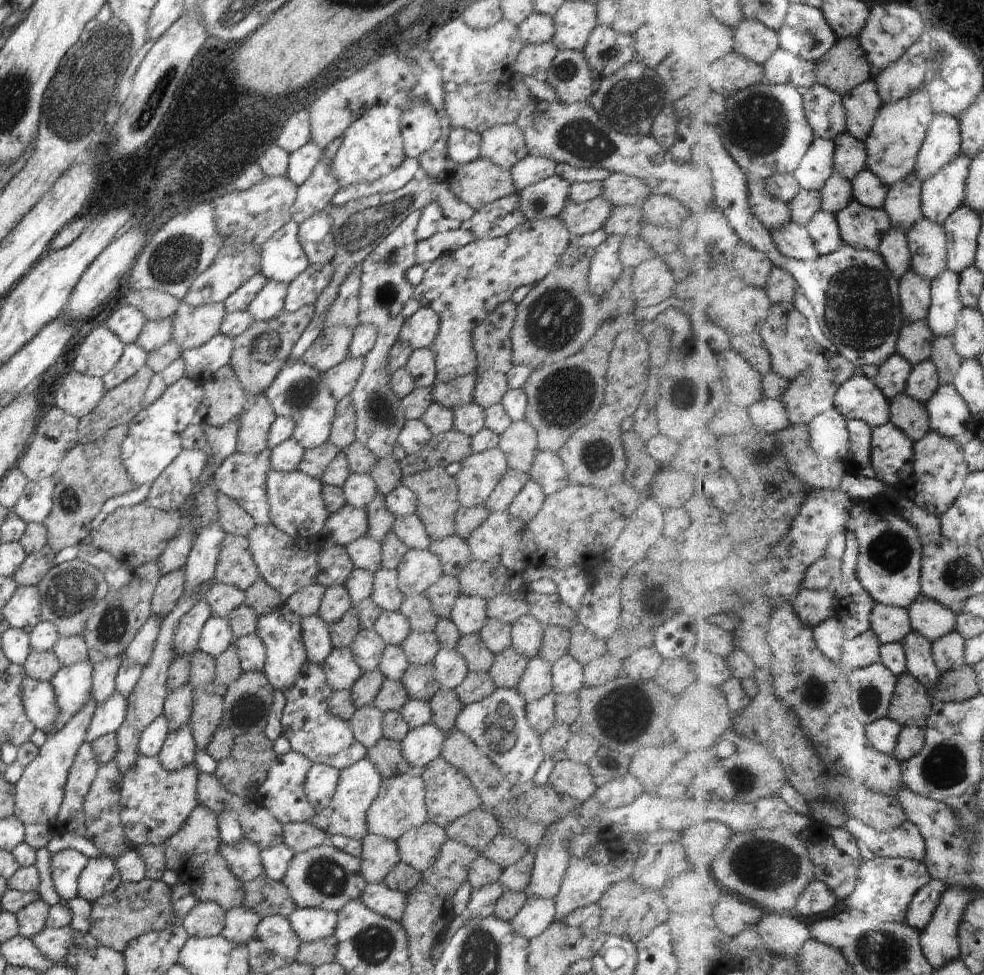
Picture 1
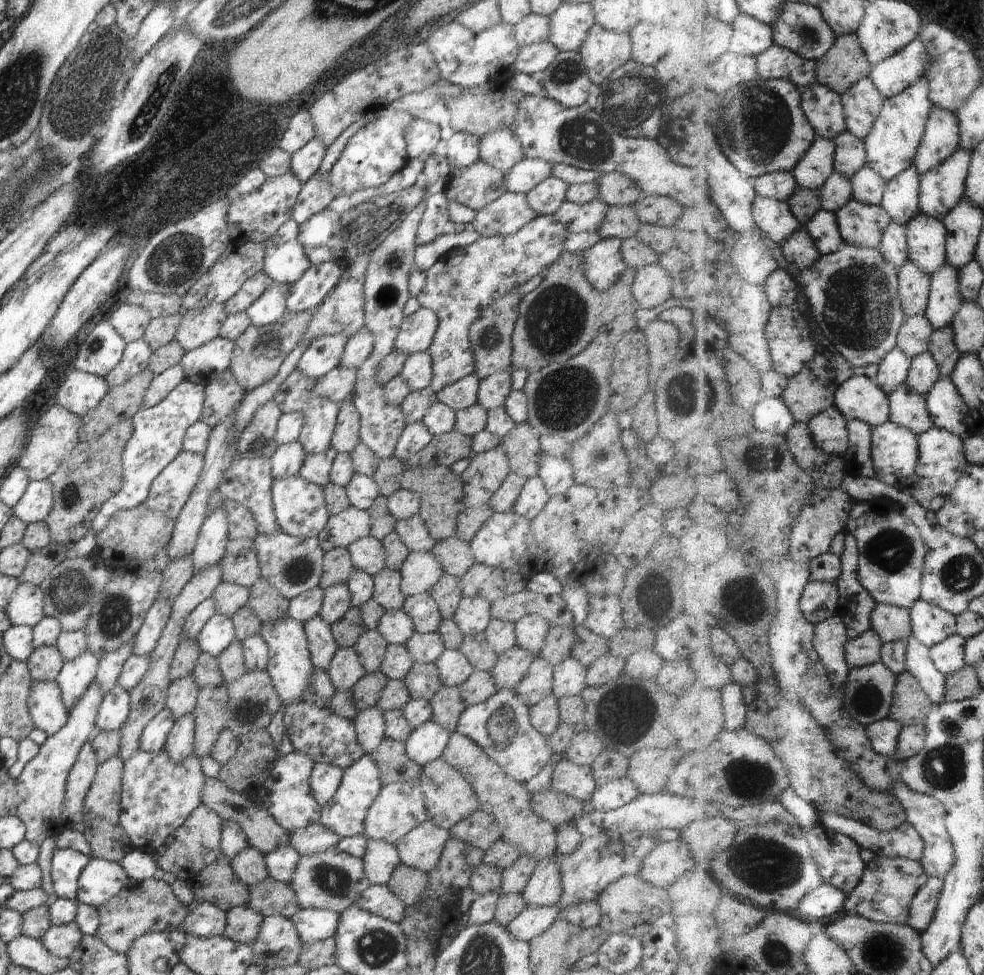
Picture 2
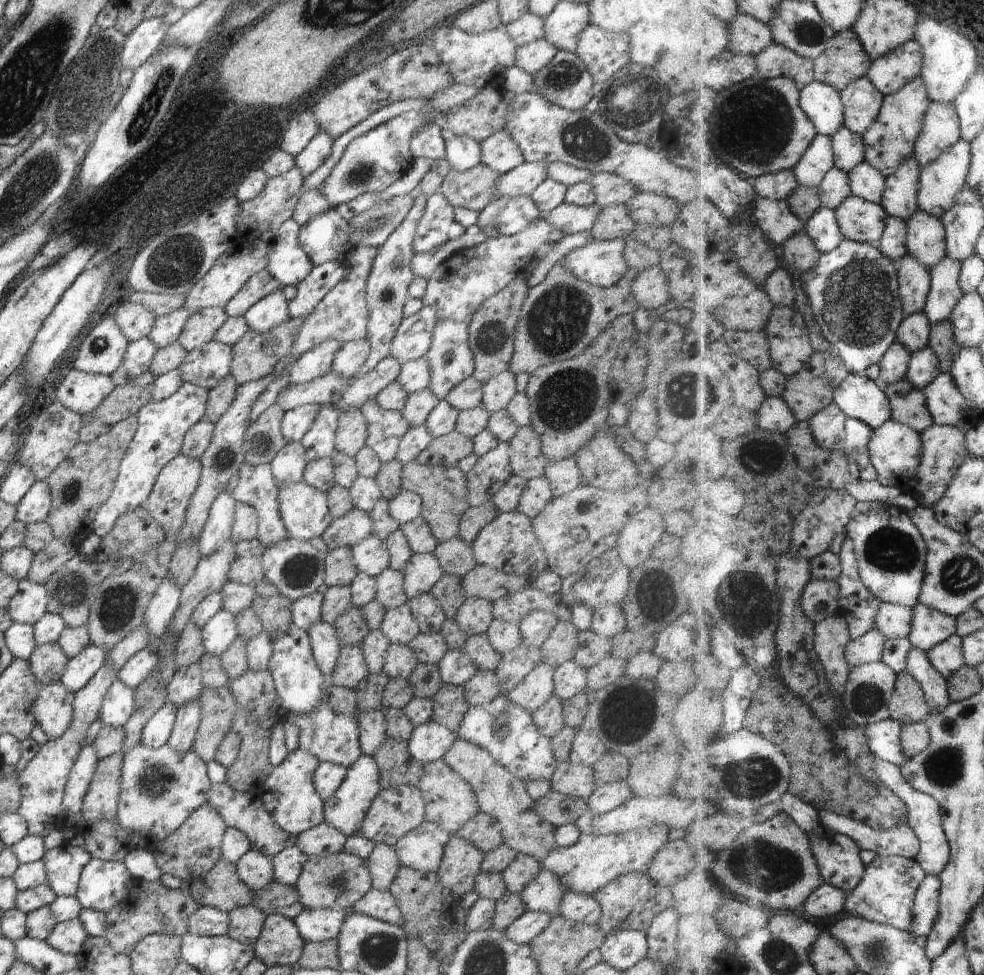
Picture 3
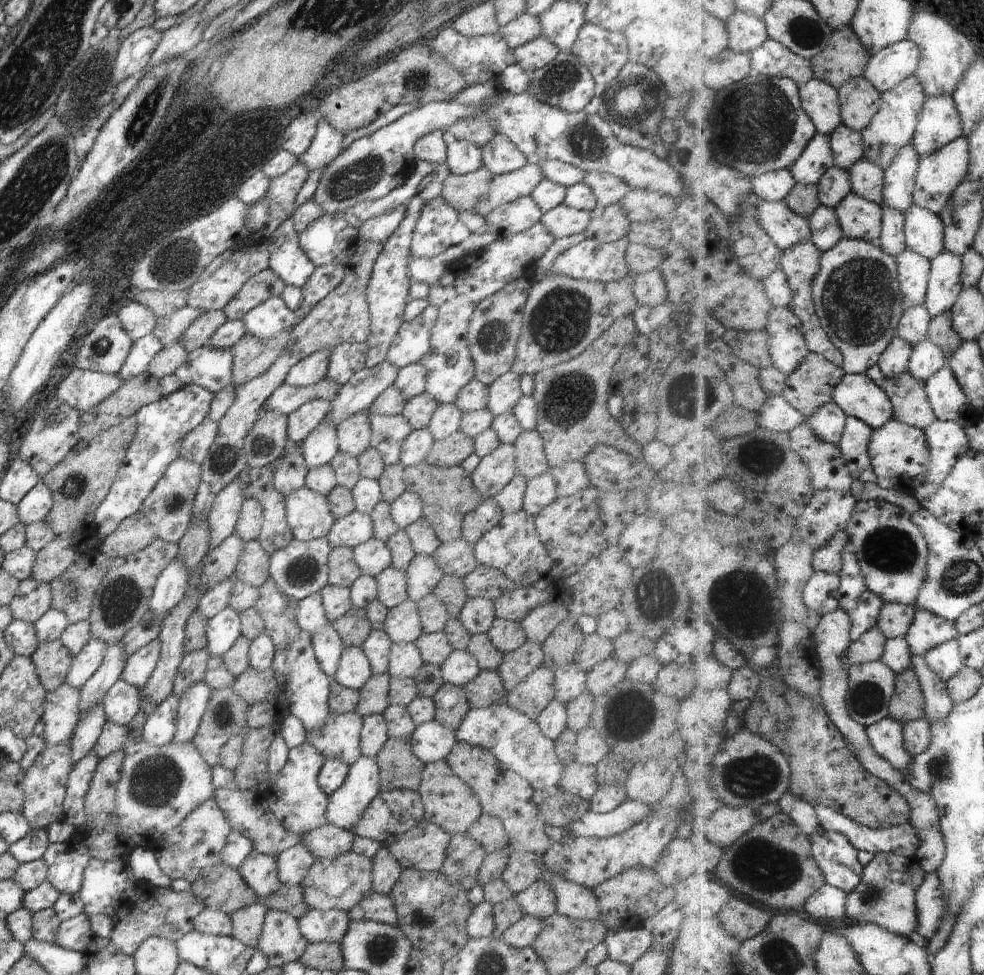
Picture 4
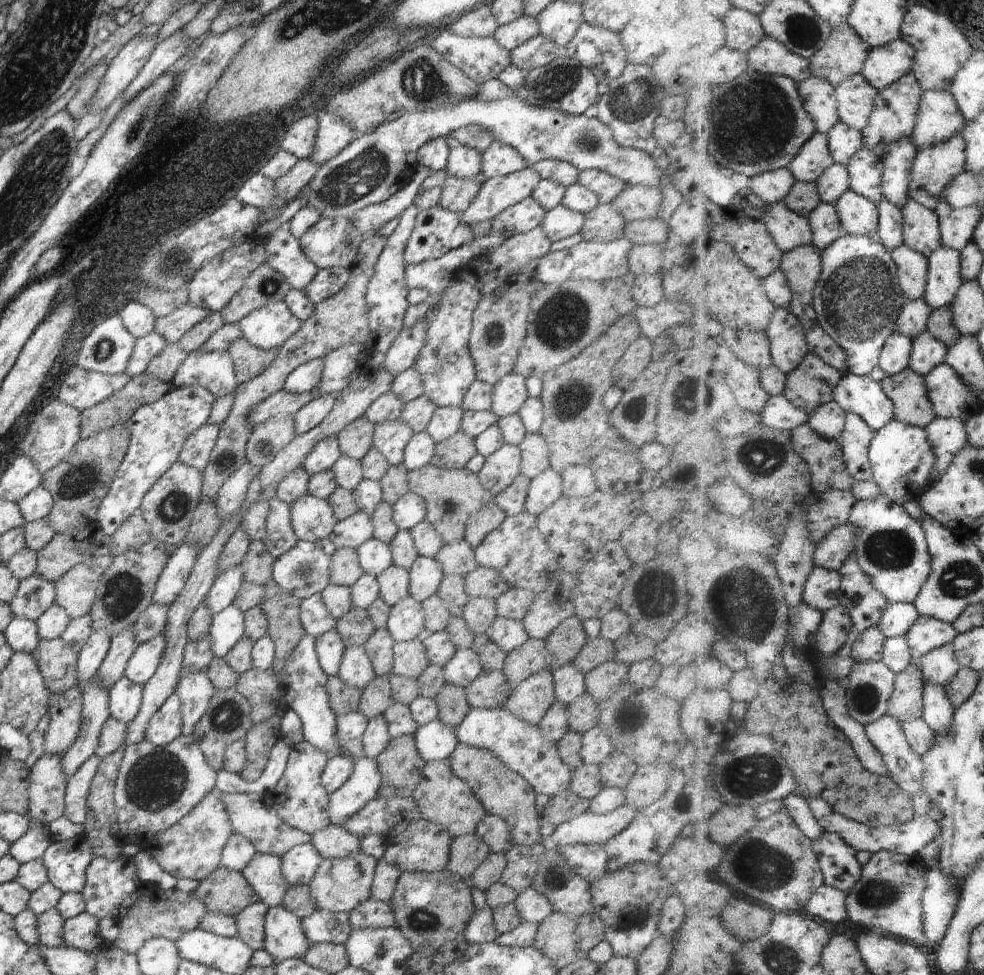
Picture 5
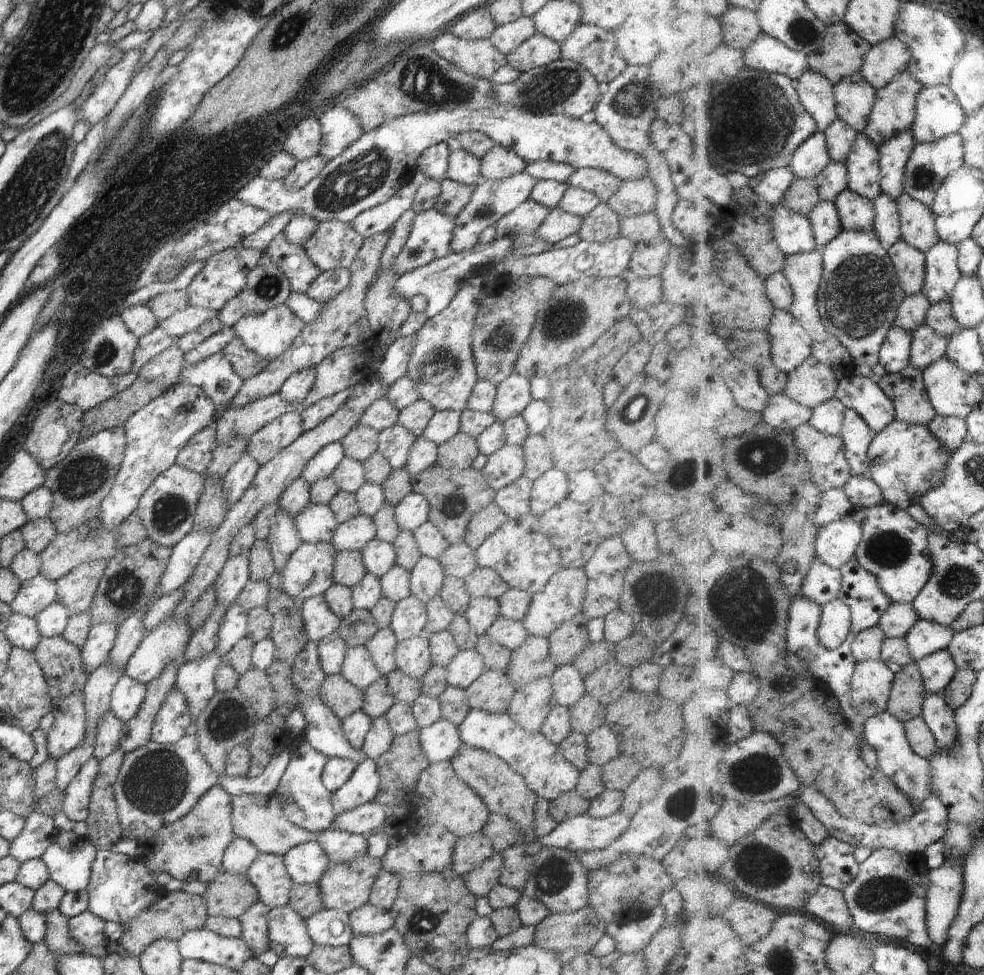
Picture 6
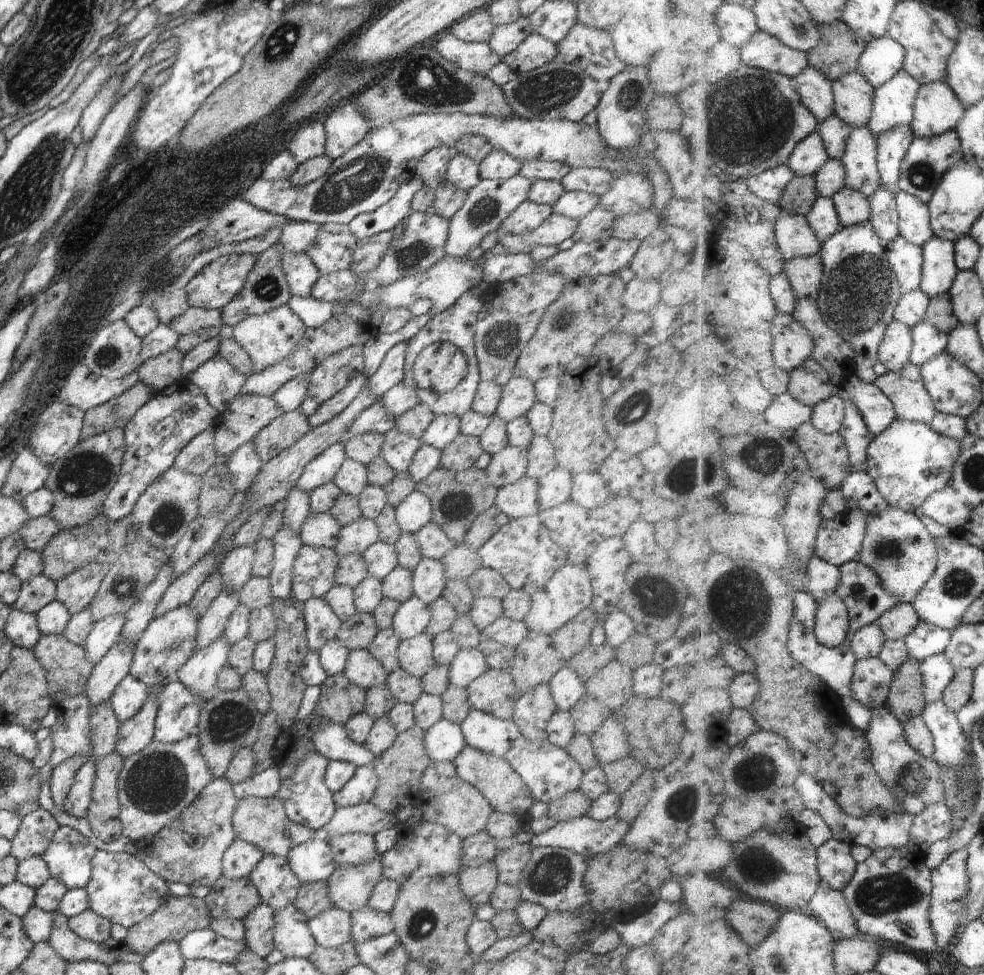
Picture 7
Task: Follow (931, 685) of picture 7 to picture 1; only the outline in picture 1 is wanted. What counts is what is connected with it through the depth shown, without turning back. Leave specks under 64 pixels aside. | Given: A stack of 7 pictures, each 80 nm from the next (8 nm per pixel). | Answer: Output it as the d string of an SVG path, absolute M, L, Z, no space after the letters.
M958 630L933 643L934 656L943 673L966 666L967 643L967 638Z

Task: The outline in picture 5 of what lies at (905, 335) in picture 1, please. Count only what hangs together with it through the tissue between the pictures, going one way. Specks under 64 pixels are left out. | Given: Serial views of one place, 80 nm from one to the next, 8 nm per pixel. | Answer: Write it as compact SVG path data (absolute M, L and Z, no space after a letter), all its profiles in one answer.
M926 298L912 302L908 301L898 321L898 332L913 338L915 341L929 330L929 322L933 312L934 308Z

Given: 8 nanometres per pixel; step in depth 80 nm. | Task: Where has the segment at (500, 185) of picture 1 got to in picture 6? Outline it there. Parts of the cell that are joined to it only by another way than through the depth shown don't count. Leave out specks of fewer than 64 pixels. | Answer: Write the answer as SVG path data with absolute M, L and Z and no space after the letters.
M452 179L441 181L441 193L435 204L435 209L442 214L457 217L470 202L477 185L462 184Z

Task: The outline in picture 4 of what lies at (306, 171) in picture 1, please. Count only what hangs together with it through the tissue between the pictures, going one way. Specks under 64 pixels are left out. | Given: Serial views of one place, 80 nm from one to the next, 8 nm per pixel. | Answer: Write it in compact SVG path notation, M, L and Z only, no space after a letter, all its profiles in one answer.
M319 118L317 131L308 147L308 150L299 156L299 162L305 164L309 171L327 167L341 152L341 145L344 135L332 128L328 122Z

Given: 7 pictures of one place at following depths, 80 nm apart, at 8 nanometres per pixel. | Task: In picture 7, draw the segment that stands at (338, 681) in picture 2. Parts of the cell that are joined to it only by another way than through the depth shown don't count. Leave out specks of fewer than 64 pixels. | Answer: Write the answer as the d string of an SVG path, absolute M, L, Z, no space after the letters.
M368 649L349 651L343 675L365 691L387 682L388 673Z

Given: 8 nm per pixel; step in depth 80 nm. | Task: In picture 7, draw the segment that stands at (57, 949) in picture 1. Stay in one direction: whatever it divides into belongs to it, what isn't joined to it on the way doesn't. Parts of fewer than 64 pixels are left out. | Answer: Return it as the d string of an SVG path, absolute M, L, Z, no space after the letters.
M89 908L68 919L69 927L76 936L100 944L110 937L113 925L107 918L101 917Z

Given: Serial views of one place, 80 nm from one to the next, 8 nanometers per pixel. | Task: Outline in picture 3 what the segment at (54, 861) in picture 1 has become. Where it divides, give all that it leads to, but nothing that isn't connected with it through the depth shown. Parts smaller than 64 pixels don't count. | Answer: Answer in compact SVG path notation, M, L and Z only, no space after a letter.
M70 843L46 851L43 861L47 870L47 884L57 897L74 897L78 892L82 869L92 855Z

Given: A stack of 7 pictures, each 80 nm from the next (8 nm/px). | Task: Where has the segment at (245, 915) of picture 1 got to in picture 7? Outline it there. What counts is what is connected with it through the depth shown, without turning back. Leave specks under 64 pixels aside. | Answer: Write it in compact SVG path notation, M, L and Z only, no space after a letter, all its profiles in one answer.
M260 903L242 920L248 950L265 959L275 949L273 939L273 908Z

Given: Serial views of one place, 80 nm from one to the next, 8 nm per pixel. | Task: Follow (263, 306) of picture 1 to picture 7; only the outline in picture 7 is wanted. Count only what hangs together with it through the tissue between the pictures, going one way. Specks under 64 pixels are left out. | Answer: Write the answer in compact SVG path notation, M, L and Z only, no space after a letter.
M282 304L263 315L246 317L233 326L232 332L233 338L250 355L253 372L257 373L280 362L296 349L296 344L306 332L306 328L307 326L302 322L302 319L287 304Z

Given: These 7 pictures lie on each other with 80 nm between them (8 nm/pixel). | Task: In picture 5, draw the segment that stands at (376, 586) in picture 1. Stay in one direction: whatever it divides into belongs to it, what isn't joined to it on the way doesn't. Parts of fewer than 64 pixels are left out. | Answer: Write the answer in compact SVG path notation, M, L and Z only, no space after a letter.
M392 564L376 578L379 582L379 597L391 607L410 596L407 570Z

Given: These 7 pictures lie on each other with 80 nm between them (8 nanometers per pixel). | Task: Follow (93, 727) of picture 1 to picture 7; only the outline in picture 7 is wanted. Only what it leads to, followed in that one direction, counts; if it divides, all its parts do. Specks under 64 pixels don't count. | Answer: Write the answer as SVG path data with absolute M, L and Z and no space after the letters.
M128 673L108 702L120 723L130 720L146 702L150 688Z

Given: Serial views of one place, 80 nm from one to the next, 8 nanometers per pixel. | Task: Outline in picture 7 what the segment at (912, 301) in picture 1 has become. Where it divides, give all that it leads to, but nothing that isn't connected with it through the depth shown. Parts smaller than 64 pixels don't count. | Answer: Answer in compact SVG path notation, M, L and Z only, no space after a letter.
M900 235L888 249L888 257L901 281L903 294L921 289L925 274L925 250Z

